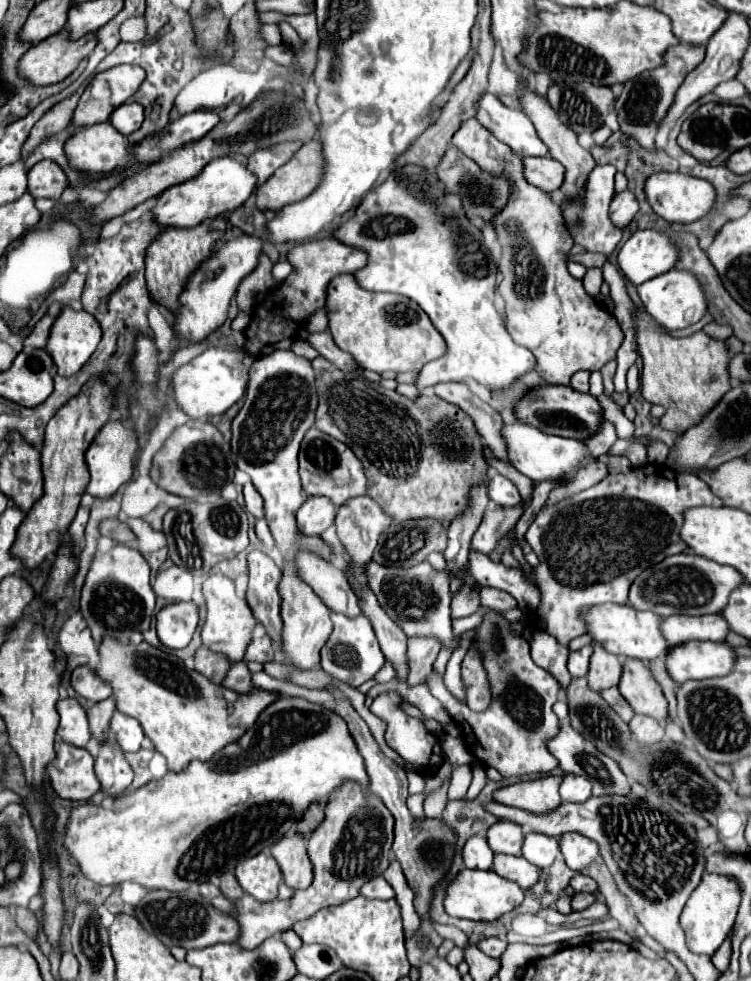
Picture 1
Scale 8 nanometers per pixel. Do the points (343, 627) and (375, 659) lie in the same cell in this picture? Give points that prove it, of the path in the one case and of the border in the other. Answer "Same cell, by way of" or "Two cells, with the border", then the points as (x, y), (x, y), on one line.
Same cell, by way of (358, 634), (363, 644)

